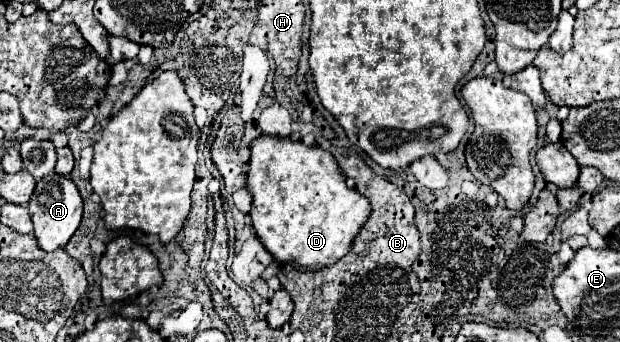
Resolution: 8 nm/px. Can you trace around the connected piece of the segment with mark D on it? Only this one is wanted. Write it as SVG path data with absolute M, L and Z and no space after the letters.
M260 136L252 142L250 150L252 156L248 162L250 170L246 182L246 188L254 196L250 218L256 236L266 246L266 250L278 262L288 262L300 270L320 270L344 258L350 252L356 234L370 216L370 202L366 196L346 186L346 180L338 168L336 158L318 146L308 148L302 142L294 142L290 138L280 136Z

